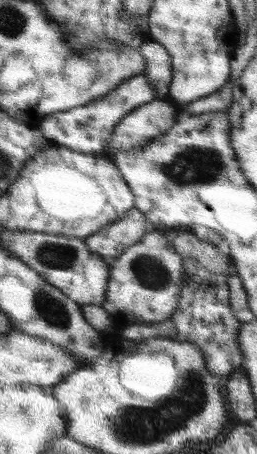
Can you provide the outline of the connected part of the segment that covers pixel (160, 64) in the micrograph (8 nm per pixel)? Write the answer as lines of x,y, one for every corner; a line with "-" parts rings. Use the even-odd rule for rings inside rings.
151,38
141,44
140,53
145,58
143,73
147,76
149,84
153,86
157,99
163,101
170,92
171,74
173,74
171,55
161,43

